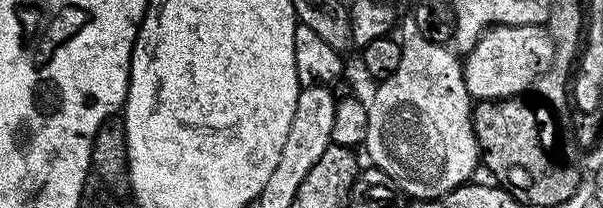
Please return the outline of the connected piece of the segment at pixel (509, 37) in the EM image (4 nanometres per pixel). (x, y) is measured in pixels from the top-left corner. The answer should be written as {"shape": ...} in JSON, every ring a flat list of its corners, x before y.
{"shape":[[543,25,491,27,463,59,466,88,476,100,515,98,535,87,537,78,552,69,555,57,556,46]]}

